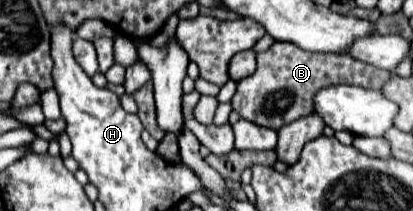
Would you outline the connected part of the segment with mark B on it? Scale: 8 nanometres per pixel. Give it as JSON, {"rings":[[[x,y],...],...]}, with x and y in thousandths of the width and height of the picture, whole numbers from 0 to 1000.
{"rings":[[[666,199],[646,246],[622,256],[622,332],[617,351],[574,389],[574,436],[564,455],[564,521],[584,540],[584,559],[617,578],[642,607],[680,616],[690,588],[758,540],[763,521],[763,445],[777,417],[806,398],[860,398],[889,408],[903,427],[923,427],[947,370],[947,341],[908,322],[889,294],[874,294],[845,256],[758,256],[738,246],[705,199]]]}

